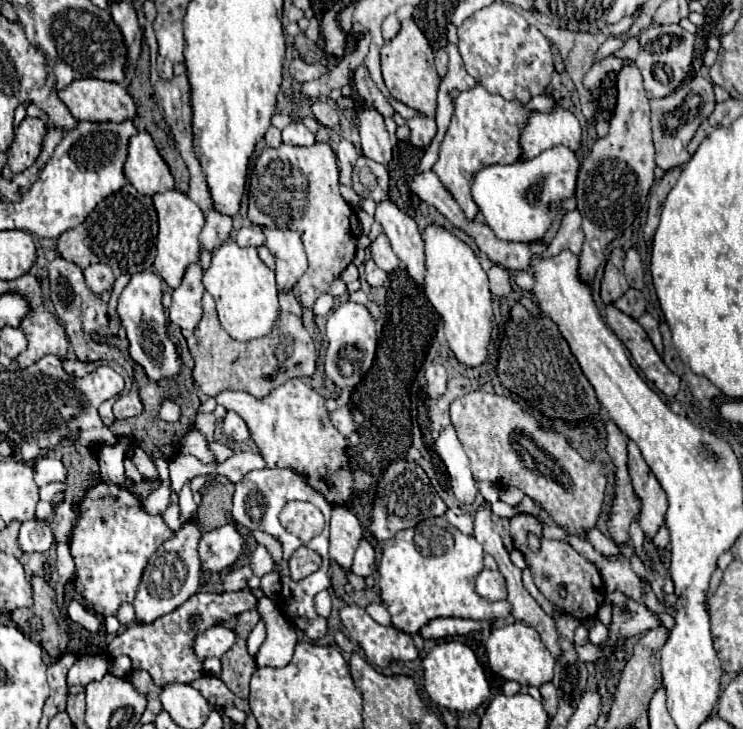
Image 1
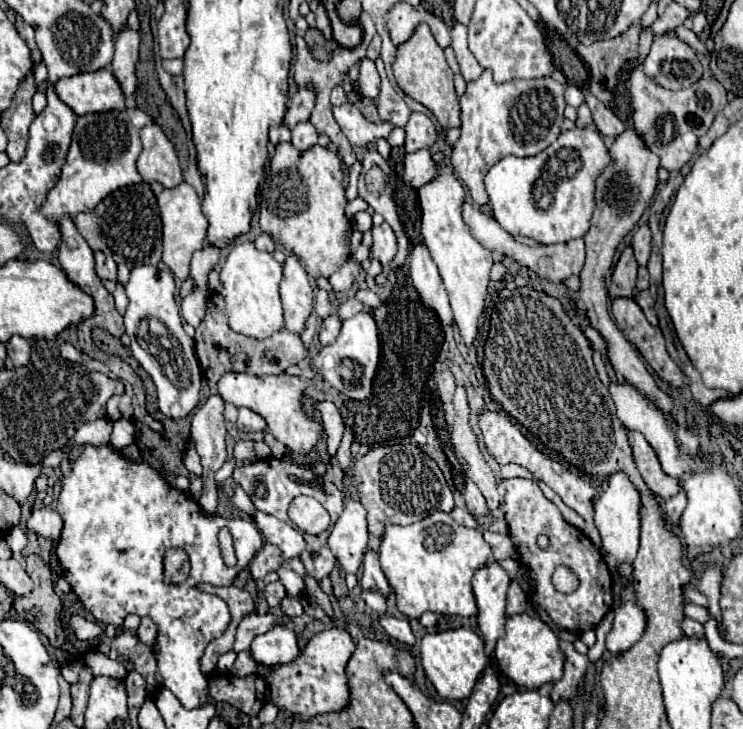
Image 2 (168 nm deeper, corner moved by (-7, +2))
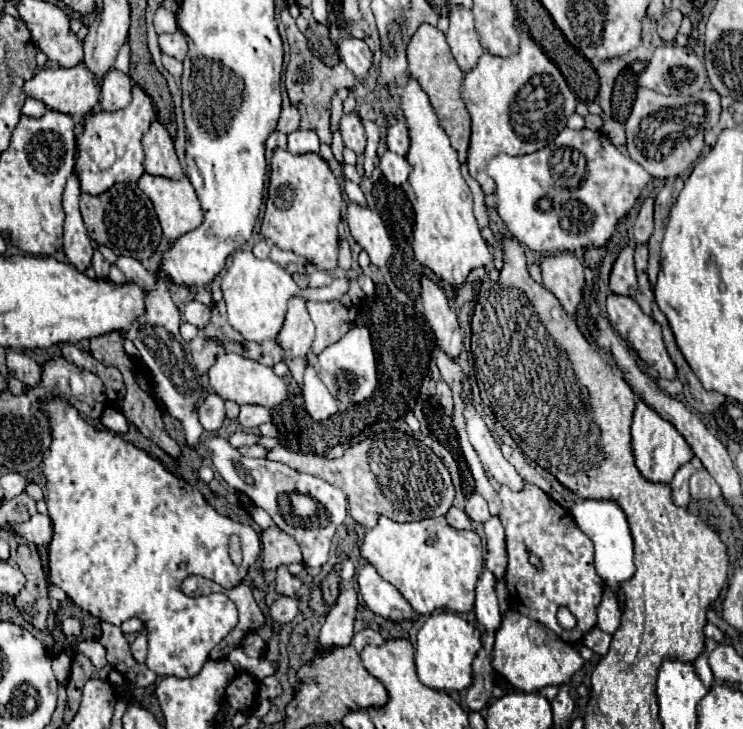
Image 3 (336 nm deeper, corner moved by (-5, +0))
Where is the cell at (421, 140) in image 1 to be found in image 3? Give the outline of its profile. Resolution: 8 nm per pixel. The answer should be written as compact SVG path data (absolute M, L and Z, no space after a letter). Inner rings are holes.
M398 120L386 130L386 146L390 152L404 156L408 152L408 144L410 144L410 138L408 138L408 128L404 120Z

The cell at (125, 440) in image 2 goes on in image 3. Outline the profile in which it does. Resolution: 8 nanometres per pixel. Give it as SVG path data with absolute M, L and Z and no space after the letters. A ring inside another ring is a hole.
M108 406L104 412L102 412L102 424L108 428L108 430L112 430L112 432L116 432L116 434L126 434L126 430L128 430L128 422L126 422L126 418L124 418L124 414L120 412L120 410L116 410L116 408L112 408L112 406Z

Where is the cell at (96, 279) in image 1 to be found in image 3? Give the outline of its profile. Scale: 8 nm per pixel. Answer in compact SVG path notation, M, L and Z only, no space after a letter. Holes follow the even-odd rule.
M96 250L94 256L92 256L92 268L96 270L96 276L98 278L108 278L108 268L110 268L110 262L104 260L104 256Z

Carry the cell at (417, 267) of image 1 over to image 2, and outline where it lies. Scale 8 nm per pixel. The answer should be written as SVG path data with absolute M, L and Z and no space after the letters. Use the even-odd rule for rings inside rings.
M424 242L414 244L410 248L408 262L410 262L412 284L418 290L418 294L422 296L424 304L434 308L444 324L452 324L452 310L450 310L450 302L448 302L442 278L436 270L436 264L432 262L432 254L428 254L428 248L424 246Z

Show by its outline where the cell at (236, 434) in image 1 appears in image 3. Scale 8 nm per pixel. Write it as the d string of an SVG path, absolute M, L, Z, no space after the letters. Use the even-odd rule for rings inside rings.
M246 404L240 408L240 416L238 416L240 424L248 430L252 428L258 428L260 424L264 422L270 422L272 420L272 412L268 408L262 408L258 404Z

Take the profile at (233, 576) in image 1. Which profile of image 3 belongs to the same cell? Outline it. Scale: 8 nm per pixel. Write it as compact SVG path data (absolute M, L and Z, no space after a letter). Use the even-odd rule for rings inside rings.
M272 526L262 532L262 568L264 570L274 570L280 564L292 564L292 562L302 562L302 554L298 548L298 542L294 536L286 534L284 530Z

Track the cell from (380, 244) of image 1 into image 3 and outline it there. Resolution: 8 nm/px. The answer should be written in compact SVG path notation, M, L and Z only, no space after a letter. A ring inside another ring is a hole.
M348 202L346 222L352 238L368 252L374 266L384 266L392 252L392 240L376 210Z

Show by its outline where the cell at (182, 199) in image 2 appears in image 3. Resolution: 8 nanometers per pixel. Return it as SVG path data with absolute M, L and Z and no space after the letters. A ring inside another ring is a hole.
M144 172L138 180L138 188L142 188L142 192L146 192L146 196L150 196L154 210L158 214L160 226L170 242L174 242L178 236L190 232L202 224L200 202L198 202L198 196L194 192L194 186L190 184L190 180L186 176L182 180L170 180L164 176L150 176Z

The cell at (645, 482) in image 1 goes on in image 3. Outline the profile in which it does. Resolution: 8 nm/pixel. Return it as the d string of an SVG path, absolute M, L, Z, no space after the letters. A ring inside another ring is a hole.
M642 400L636 402L634 422L632 422L632 446L634 446L638 470L652 482L668 484L672 480L674 472L694 456L692 448L688 446L684 436Z

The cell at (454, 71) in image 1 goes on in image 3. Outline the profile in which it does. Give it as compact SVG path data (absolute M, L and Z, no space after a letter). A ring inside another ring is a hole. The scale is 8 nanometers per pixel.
M458 4L452 6L450 28L446 32L446 38L448 38L448 44L452 48L452 54L458 66L464 72L474 68L482 54L482 46L478 40L478 32L474 26L474 14L470 8L462 8Z

